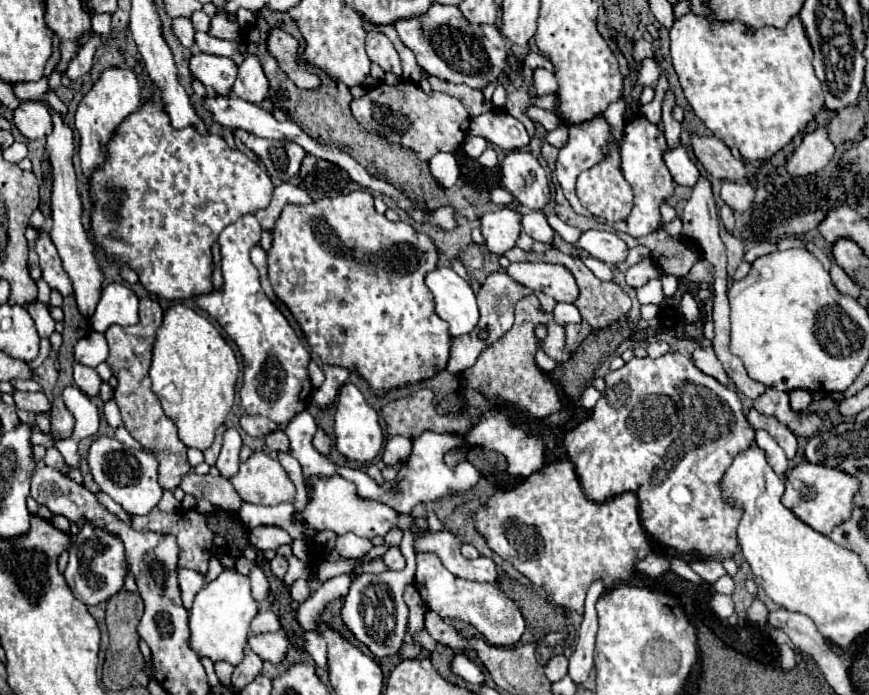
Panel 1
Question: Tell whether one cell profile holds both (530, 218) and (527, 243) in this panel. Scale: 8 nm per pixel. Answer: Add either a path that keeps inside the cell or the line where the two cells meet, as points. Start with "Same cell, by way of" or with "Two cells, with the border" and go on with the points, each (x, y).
Two cells, with the border (522, 231), (525, 231), (529, 236), (531, 236), (531, 238), (534, 238), (537, 242), (552, 245)

